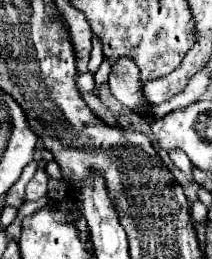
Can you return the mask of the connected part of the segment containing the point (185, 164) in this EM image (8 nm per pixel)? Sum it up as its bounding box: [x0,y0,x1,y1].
[170,149,192,175]

